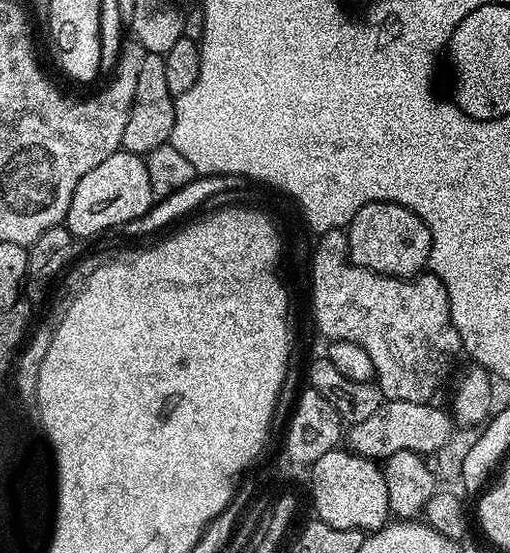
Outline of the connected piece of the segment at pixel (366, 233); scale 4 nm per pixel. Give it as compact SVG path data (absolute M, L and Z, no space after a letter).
M369 203L361 207L348 224L346 246L350 262L358 267L378 275L413 279L427 270L432 237L428 225L424 225L416 213L395 203Z

